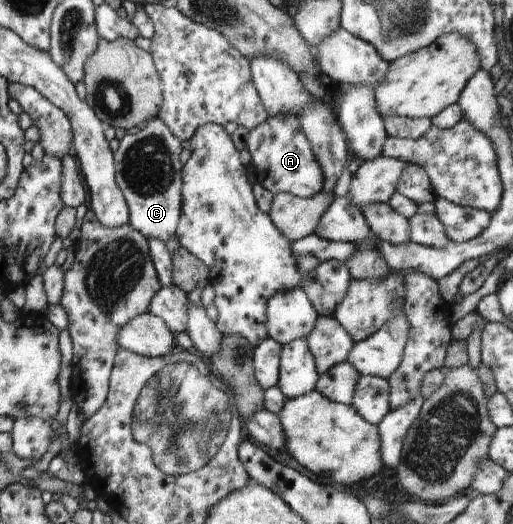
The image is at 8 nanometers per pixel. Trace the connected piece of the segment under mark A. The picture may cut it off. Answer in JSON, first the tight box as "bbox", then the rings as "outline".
{"bbox":[247,115,326,198],"outline":[[[271,115],[262,125],[250,130],[247,150],[252,156],[250,164],[255,167],[257,181],[260,181],[261,185],[274,196],[290,193],[302,198],[310,198],[323,191],[326,181],[323,167],[319,164],[298,117]]]}

